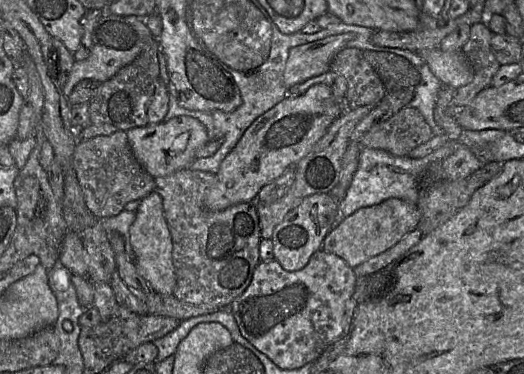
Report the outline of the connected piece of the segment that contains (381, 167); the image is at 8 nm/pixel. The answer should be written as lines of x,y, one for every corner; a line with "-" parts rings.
449,141
444,146
422,158
398,157
381,149
364,147
360,154
359,165
345,197
338,202
344,217
353,214
362,207
379,204
389,198
398,198
411,203
418,203
419,175
433,163
441,163
455,152
462,142

